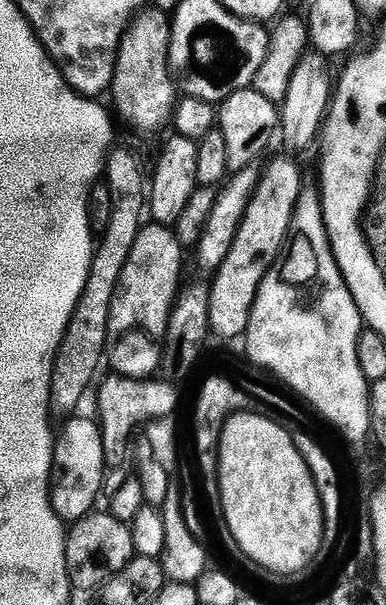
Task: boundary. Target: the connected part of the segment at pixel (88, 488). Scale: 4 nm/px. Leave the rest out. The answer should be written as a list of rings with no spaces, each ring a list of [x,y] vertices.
[[[72,417],[68,421],[72,422],[64,428],[63,435],[60,438],[58,435],[53,446],[54,453],[57,455],[57,469],[54,471],[53,481],[49,487],[51,491],[51,507],[55,509],[55,514],[64,524],[80,522],[84,516],[96,509],[95,501],[101,498],[104,493],[104,479],[109,470],[106,464],[100,423],[94,417],[92,417],[93,419],[79,417]]]

